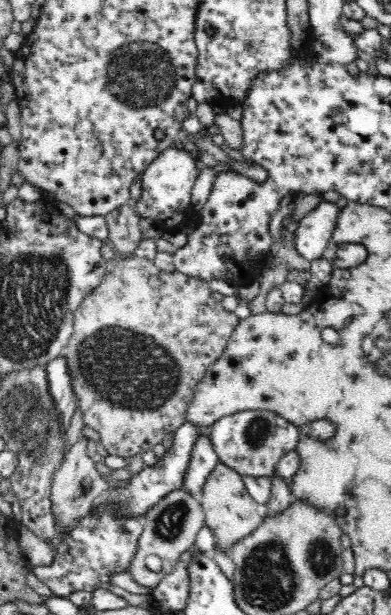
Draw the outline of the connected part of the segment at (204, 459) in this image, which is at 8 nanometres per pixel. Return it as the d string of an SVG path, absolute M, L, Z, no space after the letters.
M208 429L195 435L195 443L192 446L191 458L184 479L183 487L186 487L192 495L198 498L207 473L210 473L214 465L220 462L214 451L214 444L208 435Z

